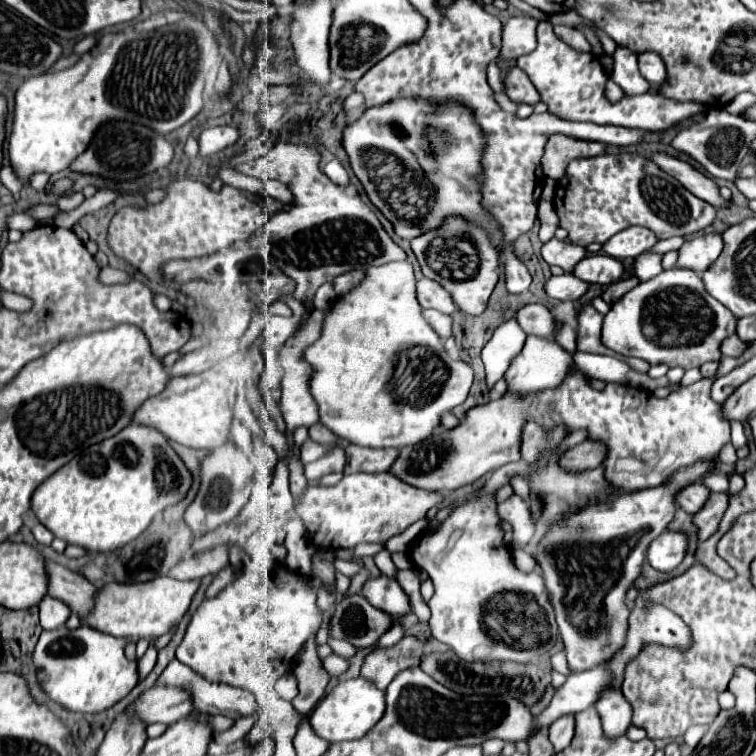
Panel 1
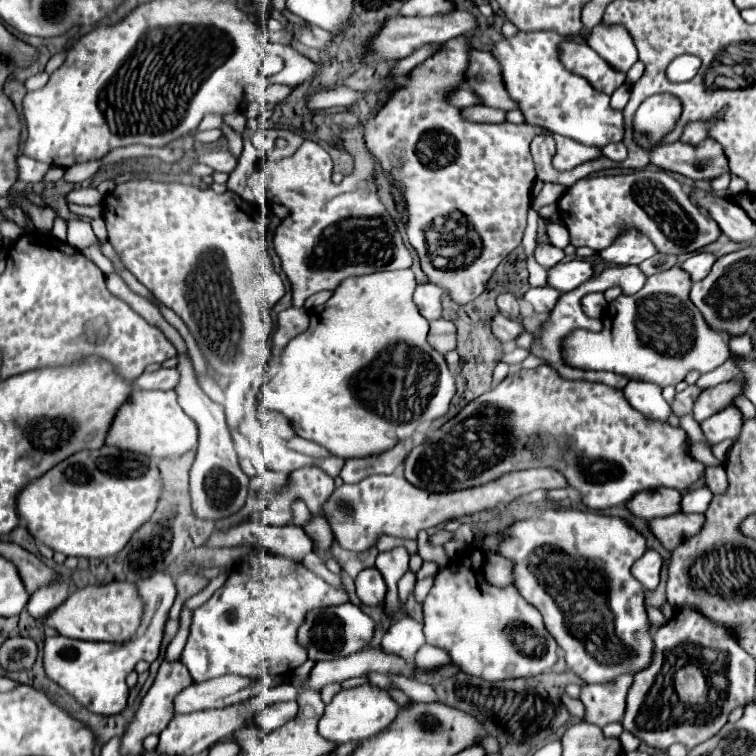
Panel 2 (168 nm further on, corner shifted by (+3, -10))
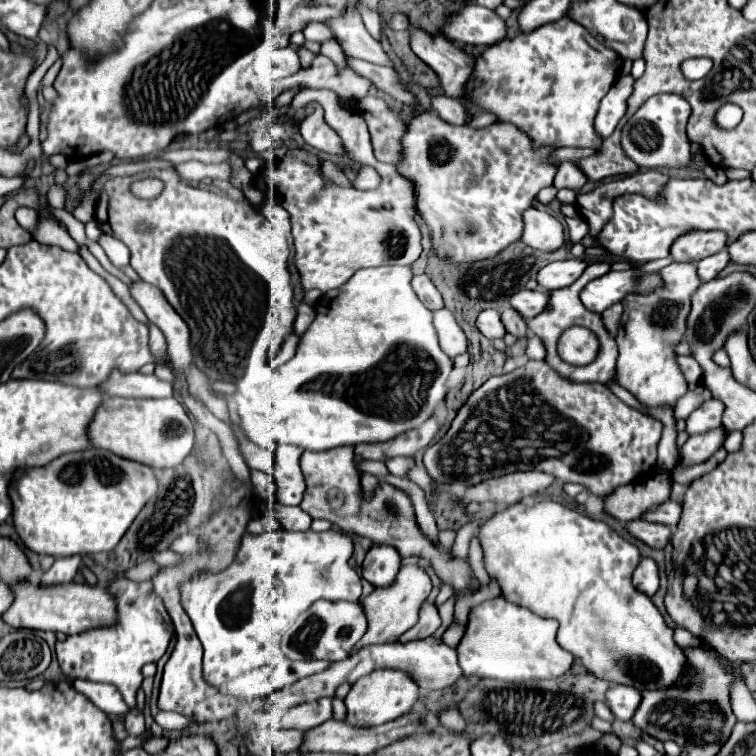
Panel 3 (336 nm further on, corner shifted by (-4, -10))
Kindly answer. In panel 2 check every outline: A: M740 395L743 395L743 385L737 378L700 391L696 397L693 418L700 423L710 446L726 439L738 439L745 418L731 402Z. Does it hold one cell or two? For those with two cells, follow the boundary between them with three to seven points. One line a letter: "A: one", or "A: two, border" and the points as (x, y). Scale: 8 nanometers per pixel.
A: two, border (730, 404), (715, 413), (700, 423)

